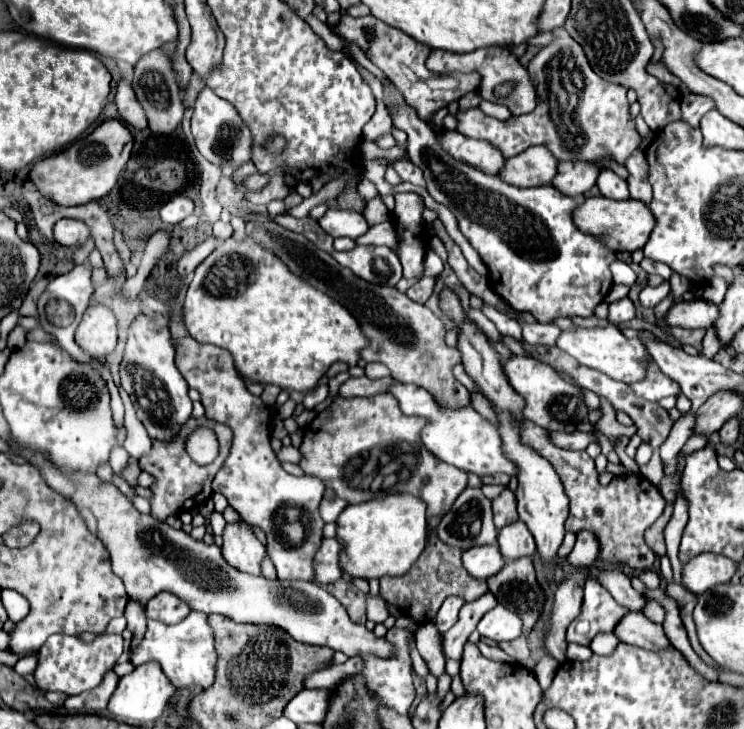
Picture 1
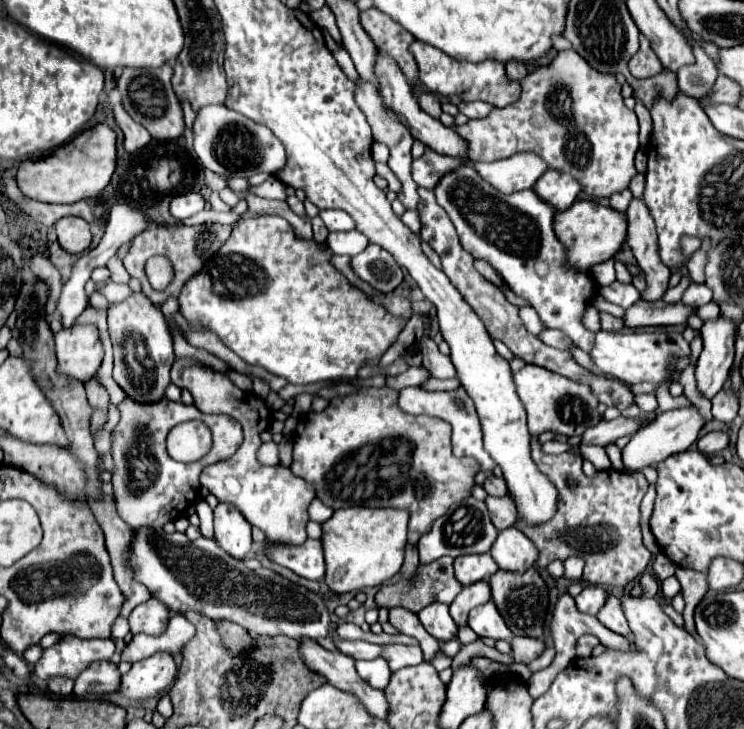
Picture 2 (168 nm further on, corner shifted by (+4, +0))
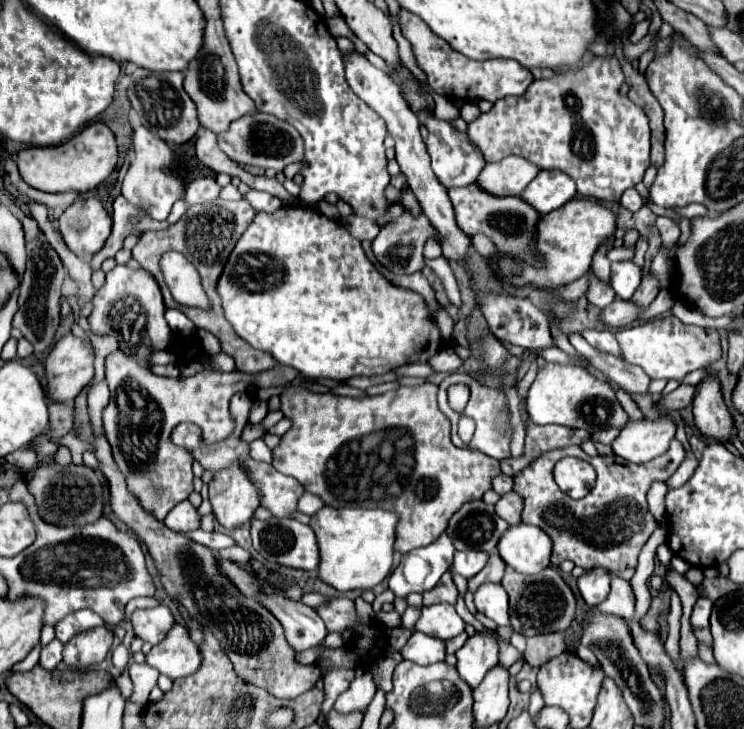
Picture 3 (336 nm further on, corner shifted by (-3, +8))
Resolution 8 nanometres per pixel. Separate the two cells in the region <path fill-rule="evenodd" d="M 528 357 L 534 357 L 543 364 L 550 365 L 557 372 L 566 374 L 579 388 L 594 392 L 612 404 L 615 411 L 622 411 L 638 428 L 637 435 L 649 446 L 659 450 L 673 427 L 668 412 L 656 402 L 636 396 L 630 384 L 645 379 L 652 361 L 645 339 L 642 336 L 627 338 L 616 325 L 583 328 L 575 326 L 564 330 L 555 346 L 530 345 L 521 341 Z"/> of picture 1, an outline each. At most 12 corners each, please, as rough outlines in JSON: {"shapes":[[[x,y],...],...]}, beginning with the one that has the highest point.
{"shapes":[[[614,324],[564,330],[556,346],[629,385],[652,361],[642,336]],[[521,341],[528,357],[566,374],[622,411],[659,450],[673,427],[668,412],[579,364],[561,348]]]}

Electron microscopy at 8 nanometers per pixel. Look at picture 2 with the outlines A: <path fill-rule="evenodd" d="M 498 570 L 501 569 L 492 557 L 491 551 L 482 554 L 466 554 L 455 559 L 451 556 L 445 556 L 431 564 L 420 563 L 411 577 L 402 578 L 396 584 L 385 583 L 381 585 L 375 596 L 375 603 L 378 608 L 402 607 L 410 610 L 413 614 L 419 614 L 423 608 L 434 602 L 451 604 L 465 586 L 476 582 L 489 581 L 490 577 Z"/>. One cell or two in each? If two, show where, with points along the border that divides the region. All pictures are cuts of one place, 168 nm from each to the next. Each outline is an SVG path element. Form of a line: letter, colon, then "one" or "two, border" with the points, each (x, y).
A: two, border (455, 559), (452, 562), (454, 575), (464, 586)

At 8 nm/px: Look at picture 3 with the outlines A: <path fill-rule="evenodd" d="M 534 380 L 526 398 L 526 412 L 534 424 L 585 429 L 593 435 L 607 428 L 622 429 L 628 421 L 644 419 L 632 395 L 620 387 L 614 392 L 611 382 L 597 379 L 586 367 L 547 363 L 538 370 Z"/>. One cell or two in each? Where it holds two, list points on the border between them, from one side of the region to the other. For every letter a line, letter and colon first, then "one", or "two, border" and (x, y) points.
A: two, border (616, 392), (614, 394), (616, 401), (629, 420)

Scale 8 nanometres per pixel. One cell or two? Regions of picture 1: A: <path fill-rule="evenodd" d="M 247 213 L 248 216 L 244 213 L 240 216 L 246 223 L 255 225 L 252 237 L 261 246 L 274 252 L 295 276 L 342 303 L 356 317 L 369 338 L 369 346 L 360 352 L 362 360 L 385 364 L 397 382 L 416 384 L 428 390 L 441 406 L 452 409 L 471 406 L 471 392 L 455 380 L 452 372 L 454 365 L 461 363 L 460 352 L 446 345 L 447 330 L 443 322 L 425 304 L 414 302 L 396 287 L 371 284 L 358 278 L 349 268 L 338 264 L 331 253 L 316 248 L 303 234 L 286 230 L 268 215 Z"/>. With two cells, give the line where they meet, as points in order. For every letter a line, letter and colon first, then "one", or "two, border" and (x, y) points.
A: one

